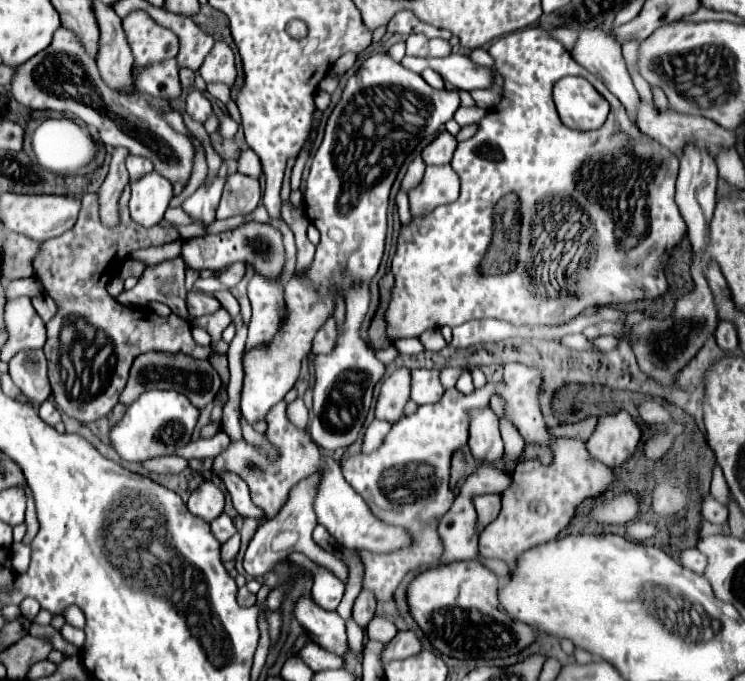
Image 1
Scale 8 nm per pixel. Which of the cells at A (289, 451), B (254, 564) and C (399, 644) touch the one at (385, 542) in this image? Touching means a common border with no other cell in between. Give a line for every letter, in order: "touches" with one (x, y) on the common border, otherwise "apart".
A: touches (318, 464)
B: touches (312, 506)
C: apart

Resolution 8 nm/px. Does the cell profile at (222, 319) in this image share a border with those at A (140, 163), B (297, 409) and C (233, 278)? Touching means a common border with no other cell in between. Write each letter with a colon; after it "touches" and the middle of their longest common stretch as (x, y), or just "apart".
A: apart
B: apart
C: apart

